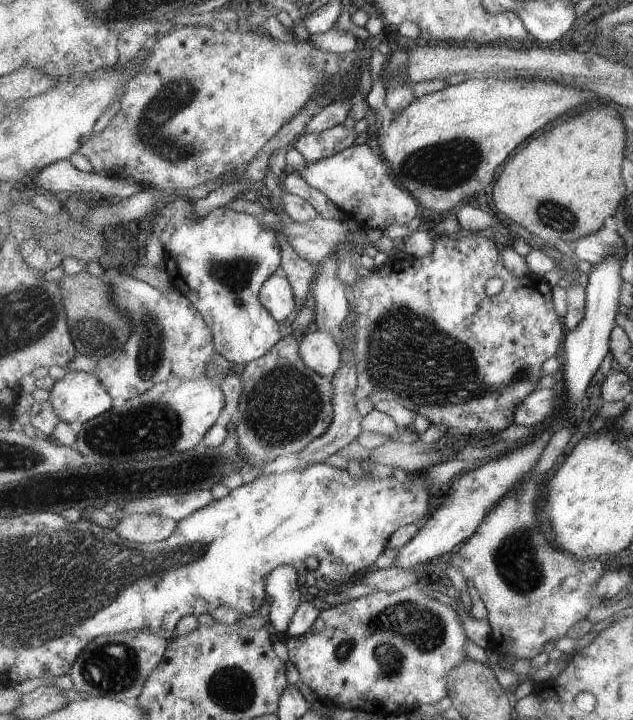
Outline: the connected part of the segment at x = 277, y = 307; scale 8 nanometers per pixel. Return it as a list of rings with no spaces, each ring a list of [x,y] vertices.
[[[277,272],[271,278],[267,278],[260,297],[277,322],[289,321],[293,312],[297,310],[293,287],[282,272]]]

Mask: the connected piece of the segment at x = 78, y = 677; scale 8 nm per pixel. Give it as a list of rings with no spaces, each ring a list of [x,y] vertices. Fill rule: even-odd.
[[[131,630],[96,638],[70,670],[74,688],[86,696],[106,696],[121,702],[134,703],[143,692],[151,672],[163,662],[170,641],[153,632]]]

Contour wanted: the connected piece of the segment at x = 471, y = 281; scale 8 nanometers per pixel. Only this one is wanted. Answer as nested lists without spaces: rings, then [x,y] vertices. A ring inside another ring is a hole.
[[[455,230],[453,234],[431,234],[433,240],[433,250],[422,257],[405,255],[398,262],[387,262],[387,266],[382,270],[376,267],[371,269],[368,275],[361,276],[357,284],[345,284],[345,292],[350,300],[351,310],[359,314],[359,320],[351,326],[351,330],[343,330],[341,327],[336,332],[337,344],[343,350],[345,344],[355,350],[357,356],[357,366],[359,382],[357,386],[357,400],[369,398],[373,403],[381,400],[393,400],[401,406],[412,411],[416,416],[421,415],[424,419],[433,424],[445,424],[453,429],[453,433],[461,438],[479,438],[503,432],[514,423],[517,410],[525,398],[534,394],[539,389],[539,382],[544,374],[541,372],[543,364],[551,357],[561,355],[563,342],[566,340],[566,325],[562,322],[563,317],[555,308],[552,287],[545,281],[544,277],[538,274],[529,276],[515,276],[509,272],[503,262],[502,242],[490,239],[485,234],[473,234],[473,232],[460,232]],[[491,278],[502,279],[504,285],[502,291],[496,295],[487,294],[487,282]]]

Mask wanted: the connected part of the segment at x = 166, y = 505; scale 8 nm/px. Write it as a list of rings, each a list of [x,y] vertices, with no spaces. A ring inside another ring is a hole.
[[[202,490],[182,495],[161,495],[143,498],[127,502],[122,509],[125,516],[133,516],[133,514],[163,515],[179,522],[194,512],[205,508],[213,501],[215,501],[215,498],[209,490]]]

